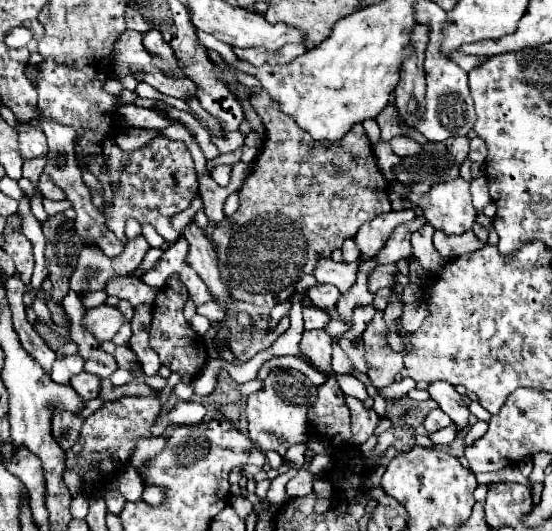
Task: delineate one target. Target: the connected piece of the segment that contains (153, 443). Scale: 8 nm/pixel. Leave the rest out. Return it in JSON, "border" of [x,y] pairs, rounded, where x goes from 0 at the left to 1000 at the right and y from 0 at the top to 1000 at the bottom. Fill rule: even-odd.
{"border":[[[281,823],[281,827],[252,827],[245,864],[237,864],[237,876],[252,887],[255,876],[266,872],[266,864],[288,857],[299,842],[299,823]]]}

